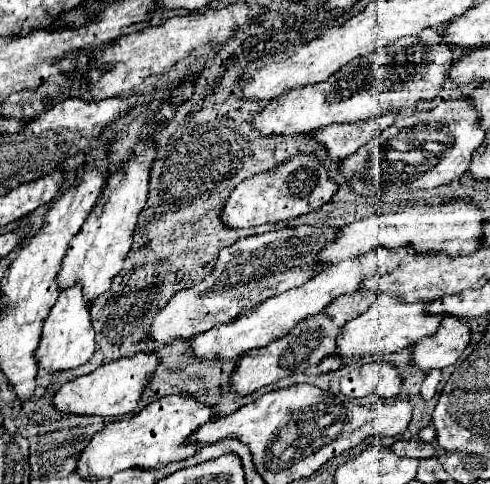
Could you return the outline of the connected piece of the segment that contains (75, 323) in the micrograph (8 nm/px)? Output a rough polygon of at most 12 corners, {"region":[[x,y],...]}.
{"region":[[81,286],[61,290],[35,360],[69,370],[95,352]]}

